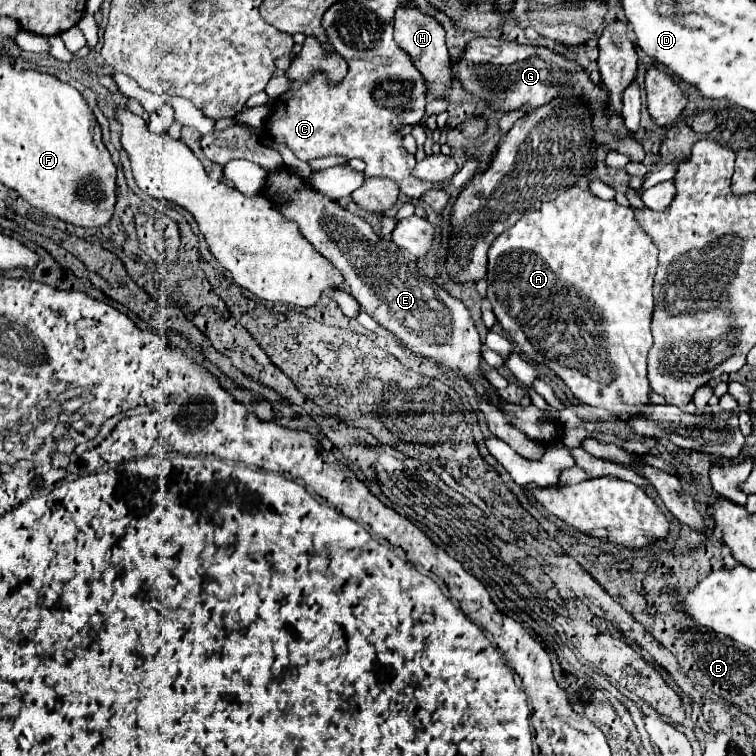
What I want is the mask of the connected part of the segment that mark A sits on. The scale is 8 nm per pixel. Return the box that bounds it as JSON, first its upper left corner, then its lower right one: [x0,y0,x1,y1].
[488,186,658,420]

